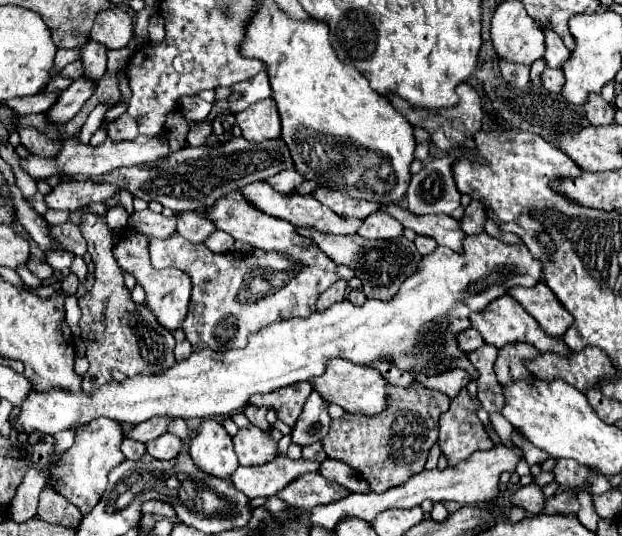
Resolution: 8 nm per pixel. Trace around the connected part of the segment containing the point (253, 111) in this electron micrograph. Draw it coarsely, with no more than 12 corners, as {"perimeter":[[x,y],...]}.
{"perimeter":[[275,99],[237,113],[247,141],[277,139],[281,125]]}

